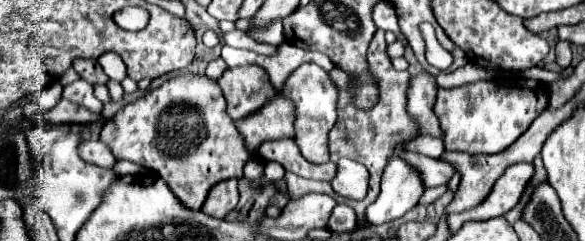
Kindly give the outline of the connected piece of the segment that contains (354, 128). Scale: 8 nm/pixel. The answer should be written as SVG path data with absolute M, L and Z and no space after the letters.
M378 29L370 41L368 47L368 69L372 73L372 79L378 85L378 103L372 109L358 109L354 105L354 85L352 85L352 77L348 73L344 73L342 69L332 69L330 77L338 83L338 89L344 91L340 95L338 101L338 121L334 125L334 129L330 131L330 155L332 159L342 159L342 157L350 157L358 163L364 163L366 169L370 171L370 191L362 201L352 201L352 199L344 199L340 195L334 193L334 189L330 187L330 183L318 183L318 181L310 181L310 179L302 179L294 173L286 173L284 181L278 181L276 187L280 193L288 191L290 199L296 199L296 195L306 195L306 193L326 193L334 197L338 203L346 203L348 207L352 207L358 213L358 221L364 219L364 211L370 203L376 201L378 193L380 193L380 177L382 171L390 159L390 155L394 153L394 145L402 139L414 139L414 135L418 135L418 123L416 119L406 111L406 91L410 87L410 73L406 71L396 71L390 63L390 57L386 55L386 41L384 41L384 31Z

